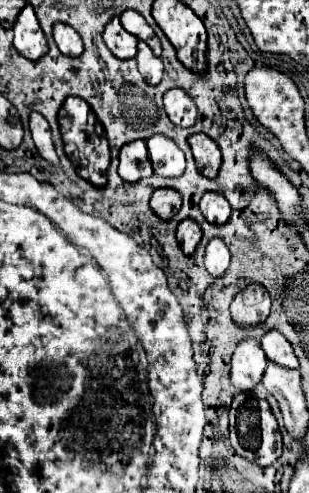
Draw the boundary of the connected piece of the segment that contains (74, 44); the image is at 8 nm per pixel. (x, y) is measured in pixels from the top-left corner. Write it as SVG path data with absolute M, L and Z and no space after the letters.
M55 23L53 25L53 37L55 37L55 43L57 43L57 47L59 47L59 51L63 55L77 57L77 55L83 53L83 41L81 41L79 33L71 25Z

